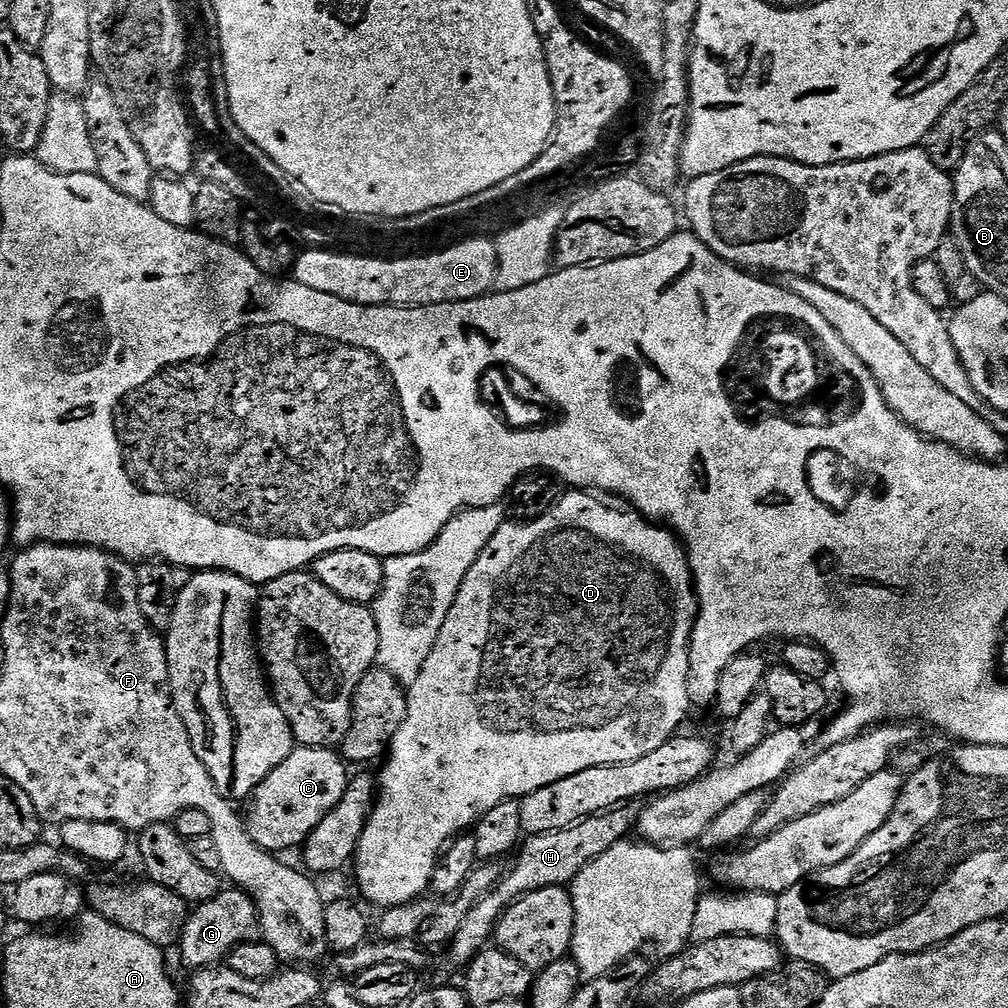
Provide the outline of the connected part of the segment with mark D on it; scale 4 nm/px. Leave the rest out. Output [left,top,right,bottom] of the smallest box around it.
[354,490,698,909]

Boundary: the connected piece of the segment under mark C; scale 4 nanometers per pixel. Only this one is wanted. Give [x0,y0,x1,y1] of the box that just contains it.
[246,747,349,854]

